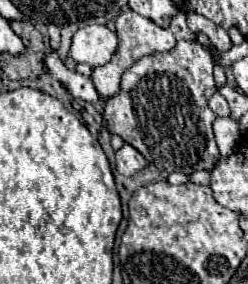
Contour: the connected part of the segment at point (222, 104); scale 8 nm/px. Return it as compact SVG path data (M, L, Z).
M216 91L210 101L208 101L210 109L218 115L218 117L230 117L230 107L228 107L228 101L222 97L219 91Z

